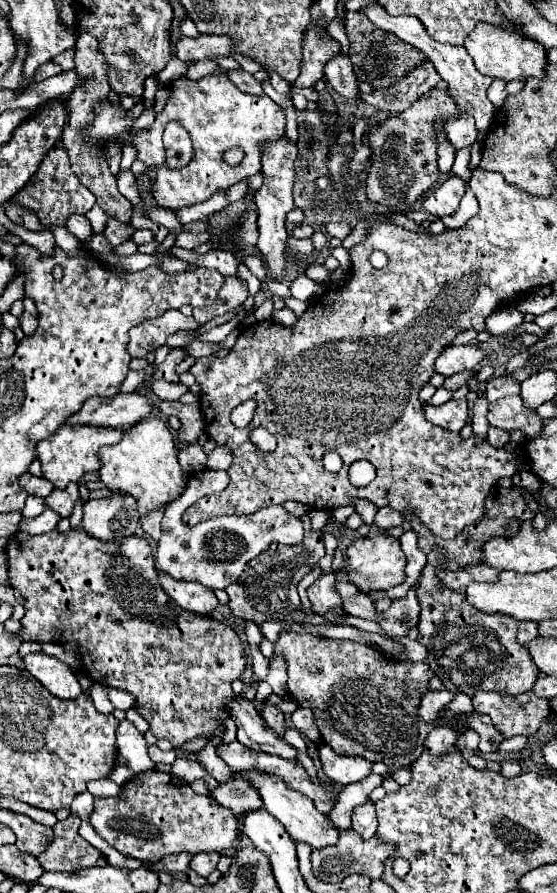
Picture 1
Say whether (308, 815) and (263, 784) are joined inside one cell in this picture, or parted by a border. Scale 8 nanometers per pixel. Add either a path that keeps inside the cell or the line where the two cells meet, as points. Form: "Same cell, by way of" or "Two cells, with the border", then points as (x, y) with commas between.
Same cell, by way of (274, 794)

